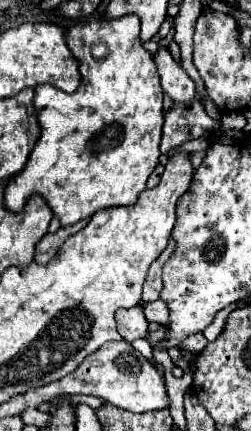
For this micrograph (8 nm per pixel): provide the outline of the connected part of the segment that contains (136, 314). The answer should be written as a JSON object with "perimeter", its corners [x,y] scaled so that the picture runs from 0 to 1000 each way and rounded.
{"perimeter":[[[538,708],[522,717],[474,717],[474,726],[458,731],[466,740],[466,763],[486,784],[510,794],[542,787],[586,784],[586,740],[570,731],[562,708]]]}

